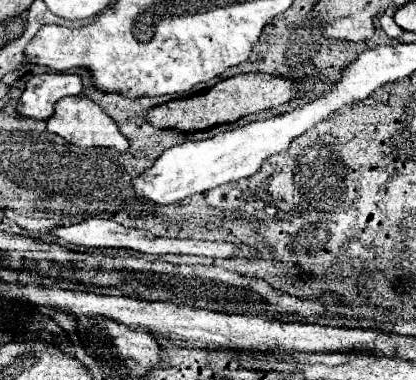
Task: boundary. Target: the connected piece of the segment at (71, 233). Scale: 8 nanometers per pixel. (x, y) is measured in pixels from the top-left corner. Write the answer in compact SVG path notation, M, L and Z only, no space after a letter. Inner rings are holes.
M89 218L79 224L71 226L59 226L49 230L49 236L53 236L57 242L69 242L85 248L129 248L143 254L203 254L211 258L231 258L231 256L245 256L245 258L257 258L257 250L249 246L233 246L227 242L201 242L201 240L171 240L171 238L157 238L147 230L135 230L135 228L123 228L121 224L113 220L101 220L101 218Z

